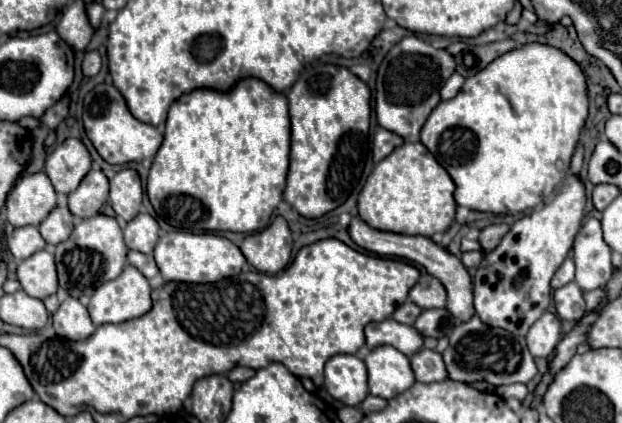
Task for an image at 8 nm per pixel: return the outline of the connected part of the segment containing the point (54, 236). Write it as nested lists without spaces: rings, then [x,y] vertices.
[[[58,205],[56,209],[50,211],[50,215],[40,223],[40,235],[44,237],[46,243],[50,245],[58,245],[64,239],[68,239],[68,235],[72,233],[74,227],[74,215],[70,213],[70,209],[66,205]]]

